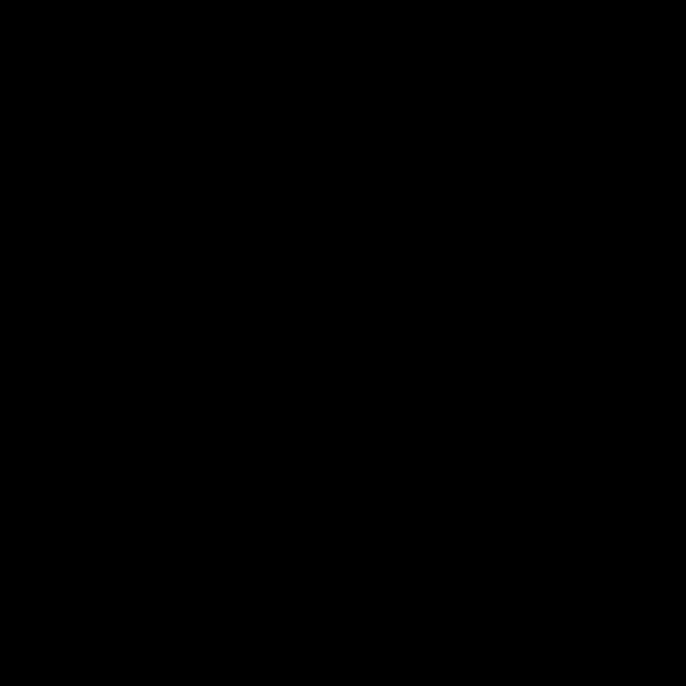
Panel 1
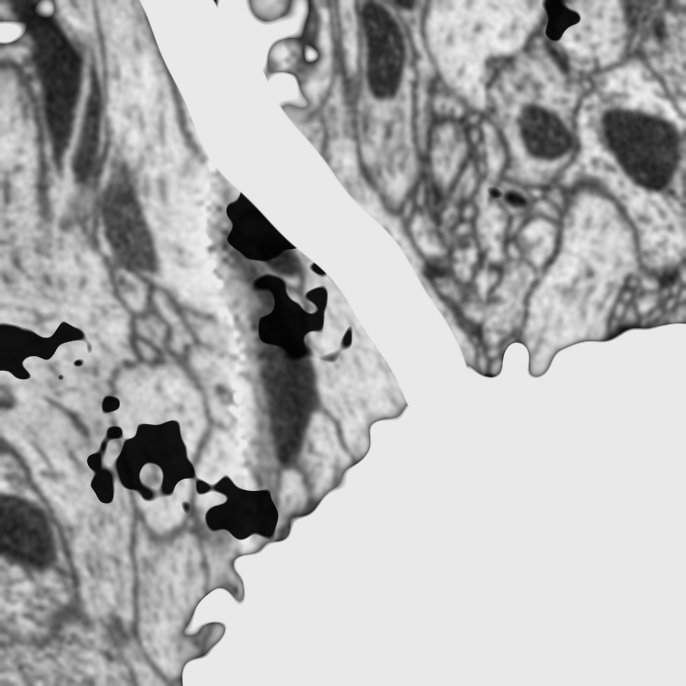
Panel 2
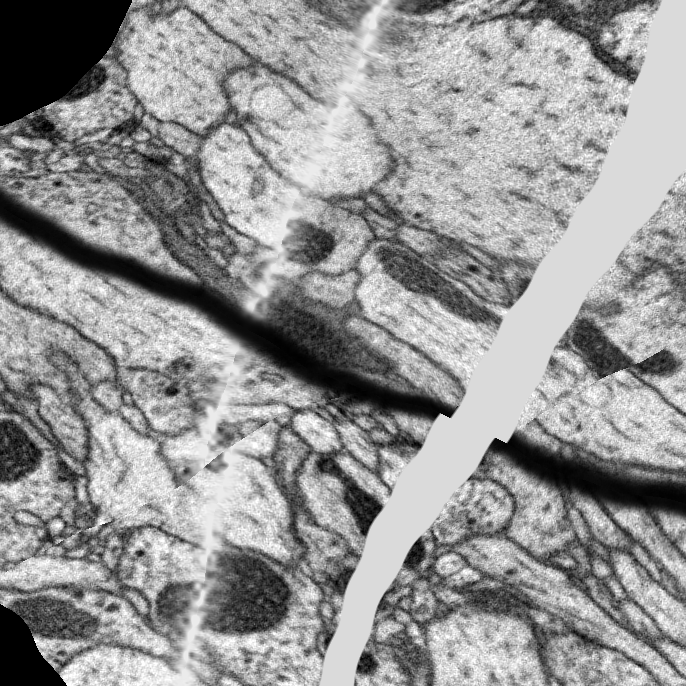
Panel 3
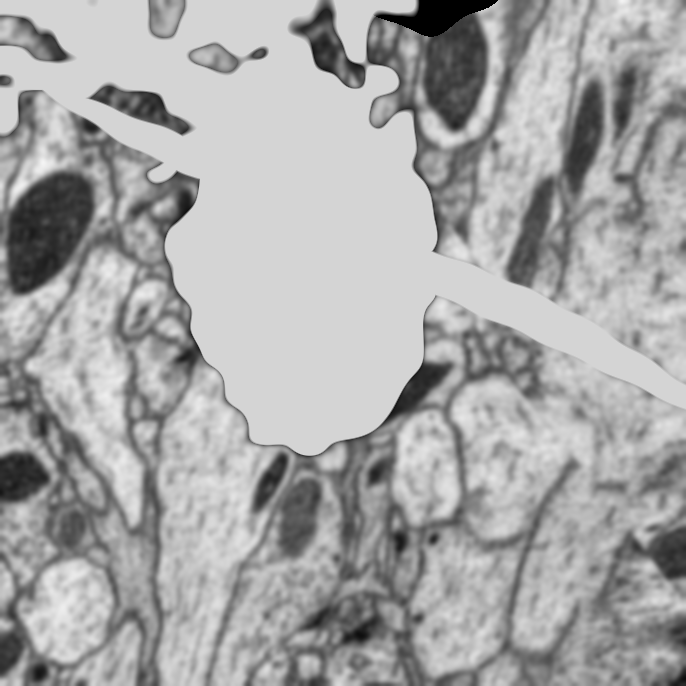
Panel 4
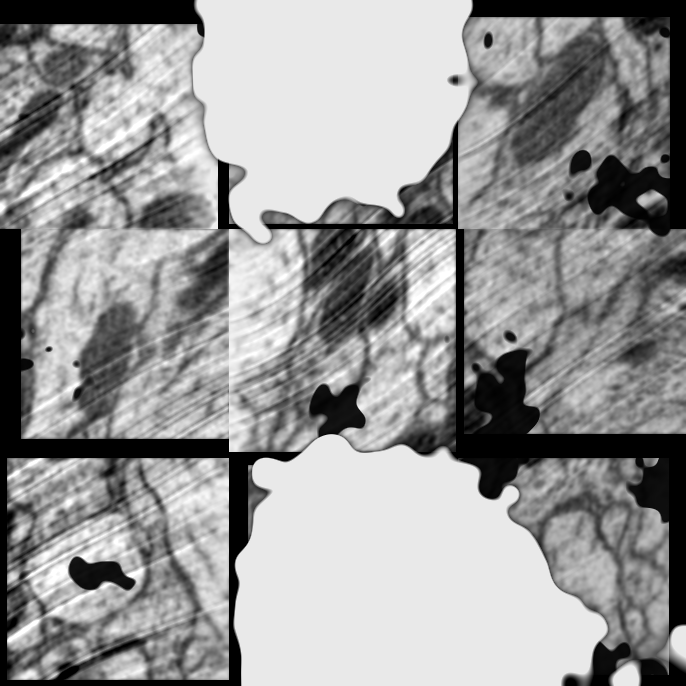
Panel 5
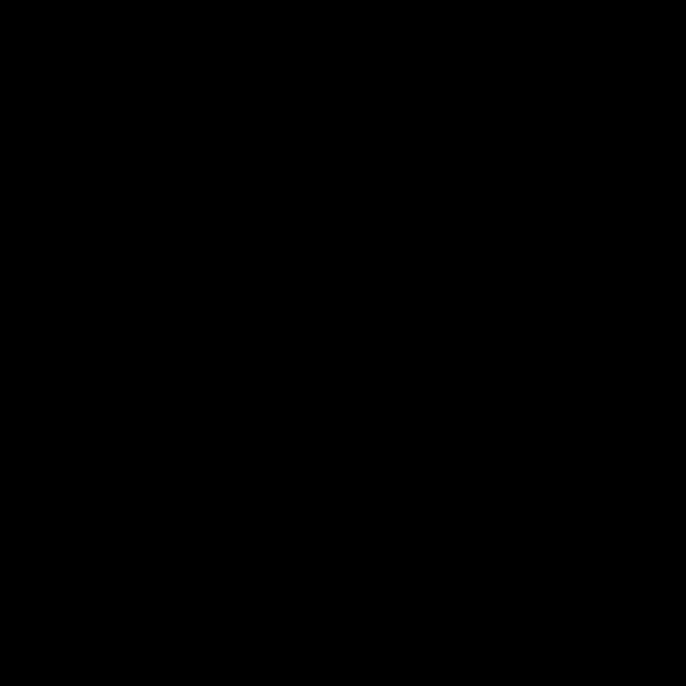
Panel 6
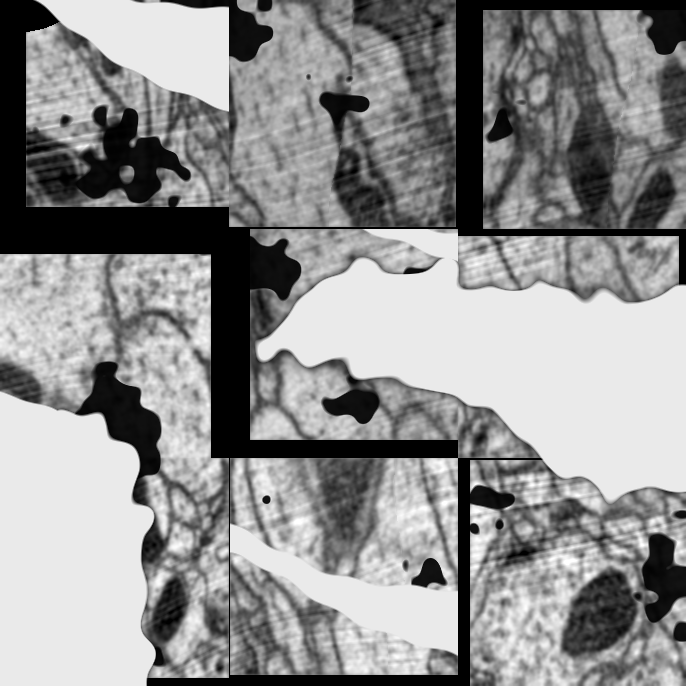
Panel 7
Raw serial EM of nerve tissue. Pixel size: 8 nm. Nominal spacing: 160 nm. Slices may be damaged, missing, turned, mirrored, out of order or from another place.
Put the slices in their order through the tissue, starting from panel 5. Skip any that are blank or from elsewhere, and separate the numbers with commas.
5, 2, 4, 3, 7

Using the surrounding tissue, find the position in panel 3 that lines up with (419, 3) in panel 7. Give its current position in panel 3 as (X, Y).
(229, 282)

